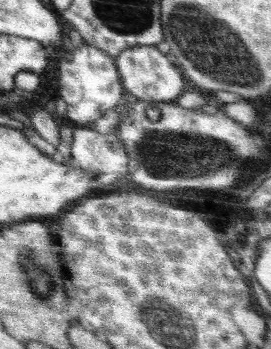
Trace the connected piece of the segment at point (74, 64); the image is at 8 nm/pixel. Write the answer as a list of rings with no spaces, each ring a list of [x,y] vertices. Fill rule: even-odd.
[[[67,39],[62,50],[54,55],[59,62],[59,94],[67,104],[66,116],[76,124],[88,126],[106,111],[115,108],[116,103],[123,98],[125,91],[121,77],[114,60],[105,50],[85,41],[81,46],[73,46]]]

